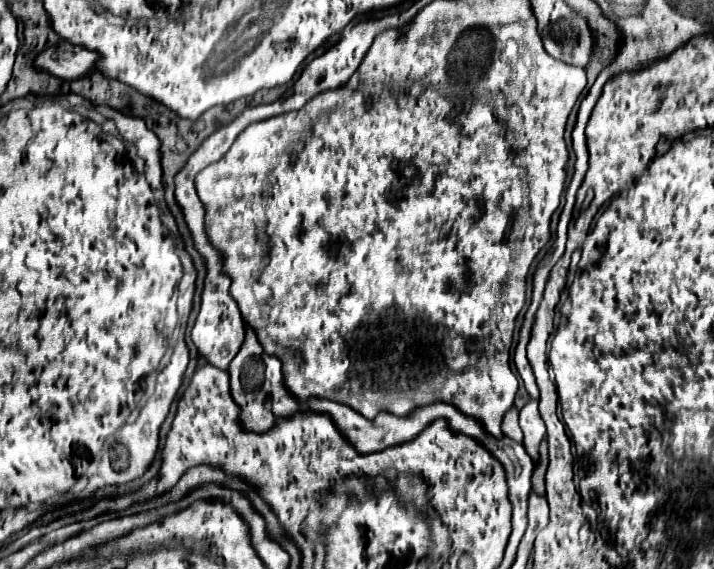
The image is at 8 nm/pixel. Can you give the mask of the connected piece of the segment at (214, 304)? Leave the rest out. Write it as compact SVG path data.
M208 239L204 241L208 251L204 253L204 263L206 263L206 277L204 277L204 291L202 291L202 301L200 301L200 313L196 317L196 323L192 327L192 341L198 347L198 353L206 357L206 361L218 369L228 369L230 361L236 357L244 343L244 321L240 317L240 309L236 301L230 297L230 279L222 275L220 263L216 249L208 245Z

